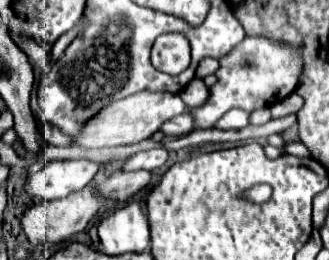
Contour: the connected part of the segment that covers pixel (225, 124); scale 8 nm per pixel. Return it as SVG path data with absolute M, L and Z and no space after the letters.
M232 109L232 111L228 111L218 123L216 123L216 127L218 129L242 129L242 127L246 127L250 123L250 115L248 113L244 113L242 109Z

